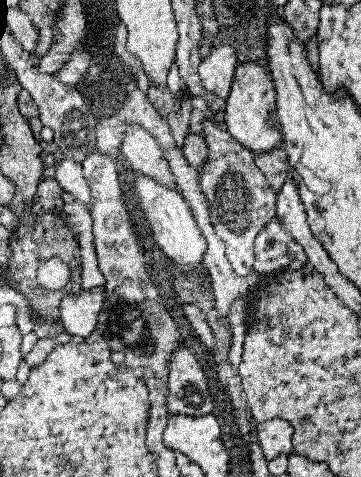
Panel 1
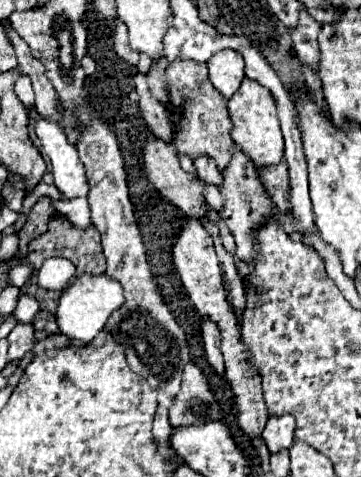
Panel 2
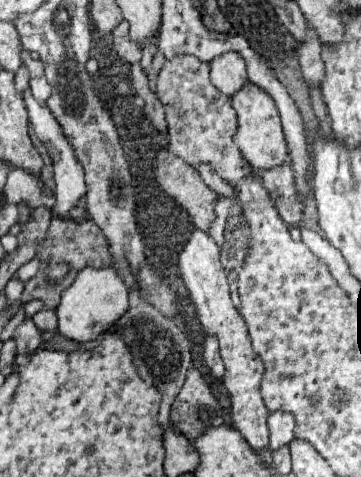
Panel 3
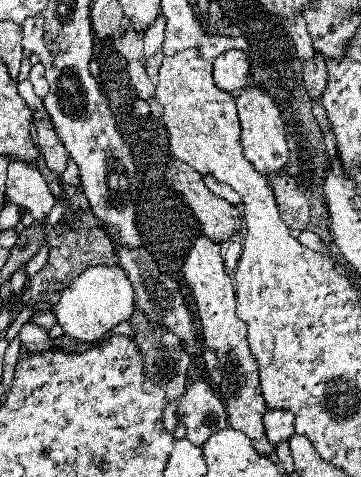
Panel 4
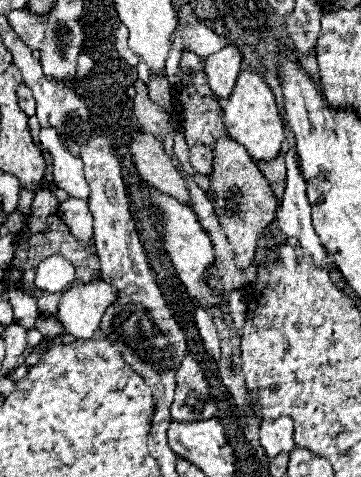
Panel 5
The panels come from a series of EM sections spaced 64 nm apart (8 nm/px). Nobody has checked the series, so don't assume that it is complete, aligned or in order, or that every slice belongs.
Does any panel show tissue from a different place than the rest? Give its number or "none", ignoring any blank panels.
none

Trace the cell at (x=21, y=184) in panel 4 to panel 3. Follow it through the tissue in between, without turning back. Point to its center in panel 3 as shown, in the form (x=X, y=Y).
(x=23, y=188)

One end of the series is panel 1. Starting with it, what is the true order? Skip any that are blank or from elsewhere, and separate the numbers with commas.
1, 5, 2, 3, 4

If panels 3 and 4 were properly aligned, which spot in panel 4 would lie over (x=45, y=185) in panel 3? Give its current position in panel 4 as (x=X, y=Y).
(x=45, y=185)

